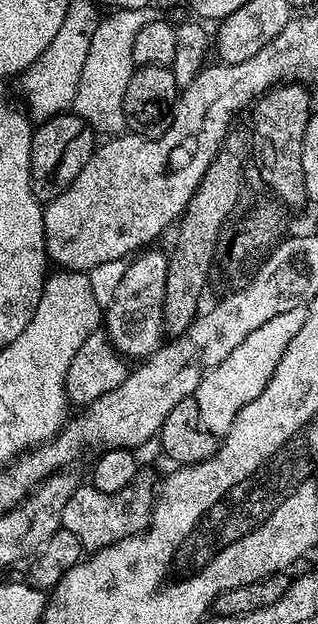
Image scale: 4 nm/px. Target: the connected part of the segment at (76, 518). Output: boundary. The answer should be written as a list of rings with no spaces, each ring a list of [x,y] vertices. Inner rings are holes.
[[[143,480],[132,482],[122,492],[98,492],[91,484],[77,485],[74,496],[62,512],[62,528],[74,532],[85,551],[101,550],[118,540],[140,534],[152,522],[154,486]]]

